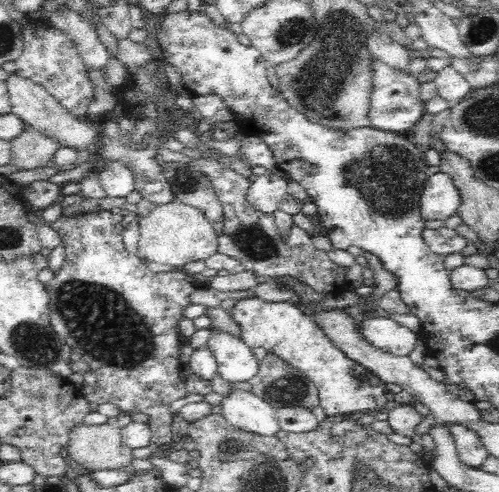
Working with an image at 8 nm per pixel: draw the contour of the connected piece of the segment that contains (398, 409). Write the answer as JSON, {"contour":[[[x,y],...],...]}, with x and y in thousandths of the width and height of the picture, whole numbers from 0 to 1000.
{"contour":[[[828,817],[820,821],[788,821],[778,829],[778,860],[792,880],[820,888],[850,909],[852,919],[870,902],[870,890],[860,882],[838,884],[832,878],[844,854],[844,841],[836,837],[828,825]]]}

